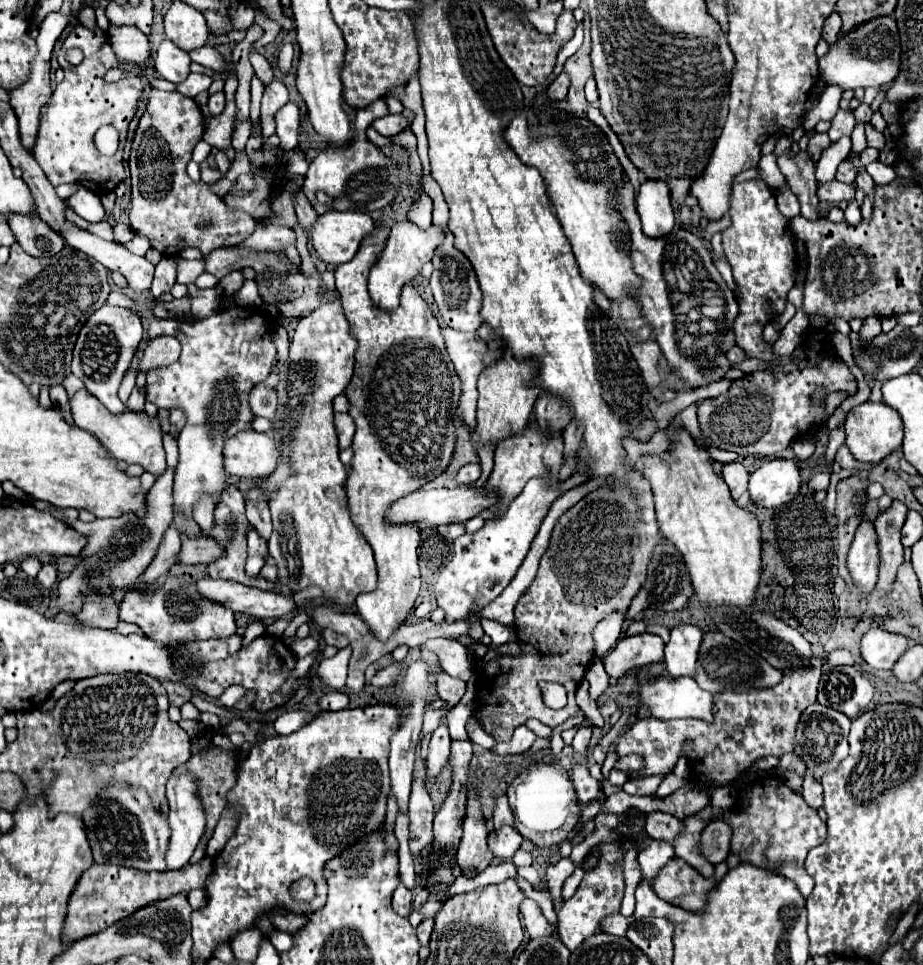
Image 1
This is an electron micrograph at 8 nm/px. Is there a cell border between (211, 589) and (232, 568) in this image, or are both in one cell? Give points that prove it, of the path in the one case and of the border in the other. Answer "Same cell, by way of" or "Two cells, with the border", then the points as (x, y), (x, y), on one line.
Two cells, with the border (207, 576), (214, 579), (235, 581), (241, 584), (245, 584), (245, 586), (257, 587), (261, 590), (266, 591), (274, 589)

